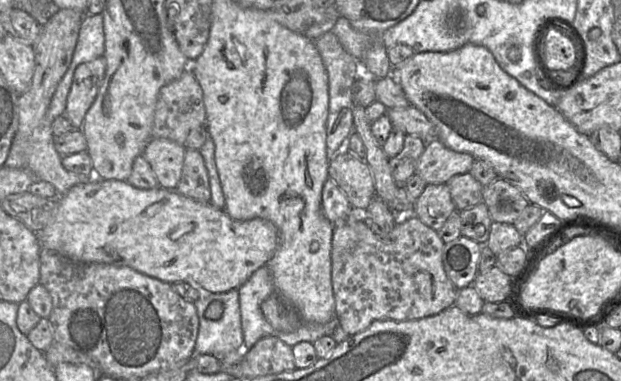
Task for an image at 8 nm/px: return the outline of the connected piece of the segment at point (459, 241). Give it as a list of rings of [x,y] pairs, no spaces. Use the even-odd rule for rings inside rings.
[[[462,235],[444,244],[443,266],[457,290],[473,285],[478,274],[481,248],[482,245]]]

